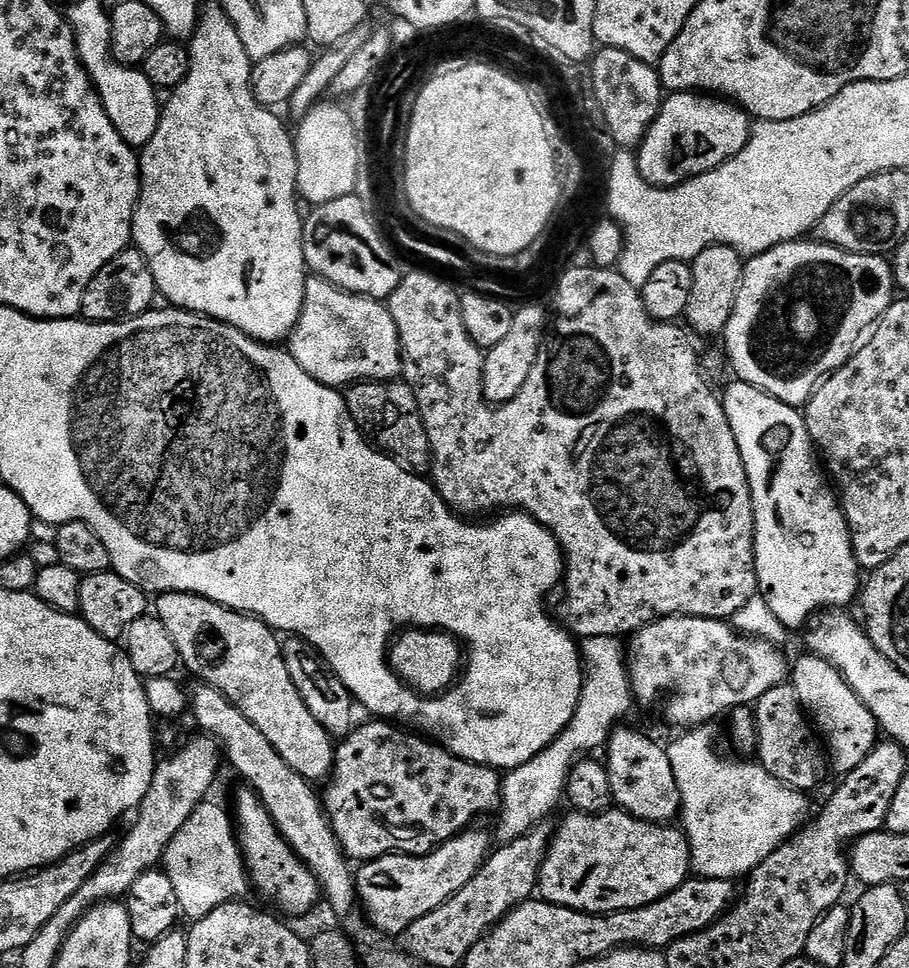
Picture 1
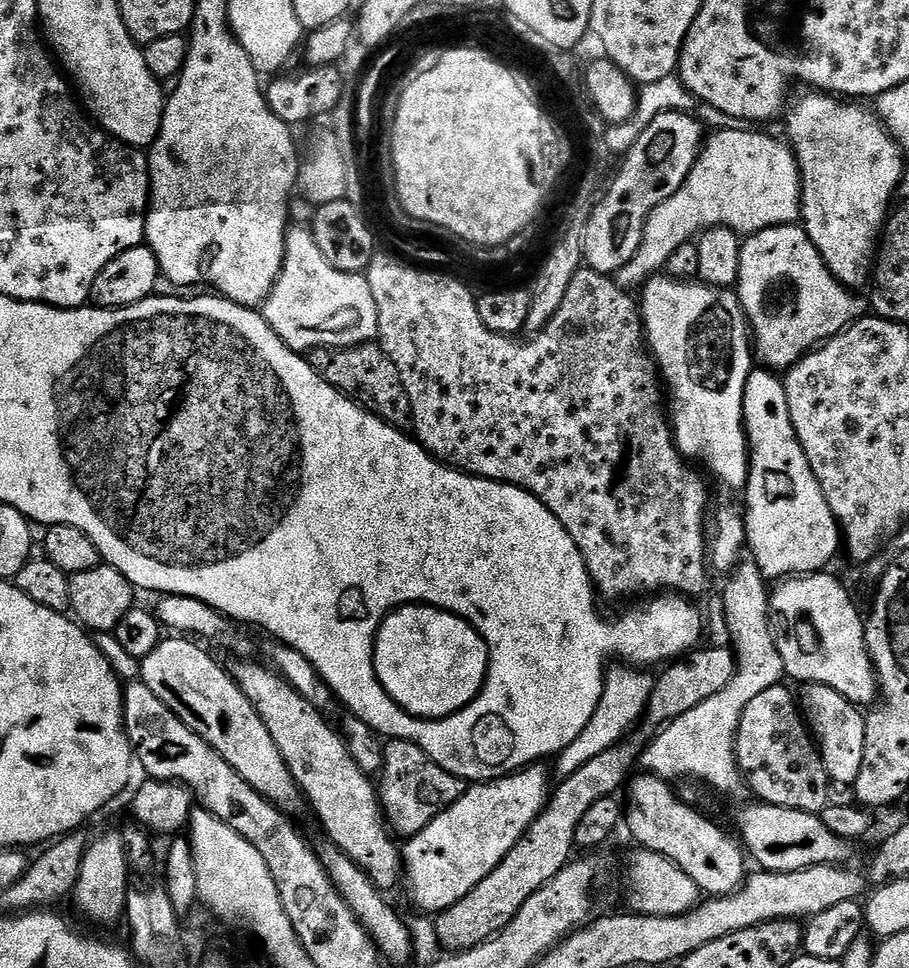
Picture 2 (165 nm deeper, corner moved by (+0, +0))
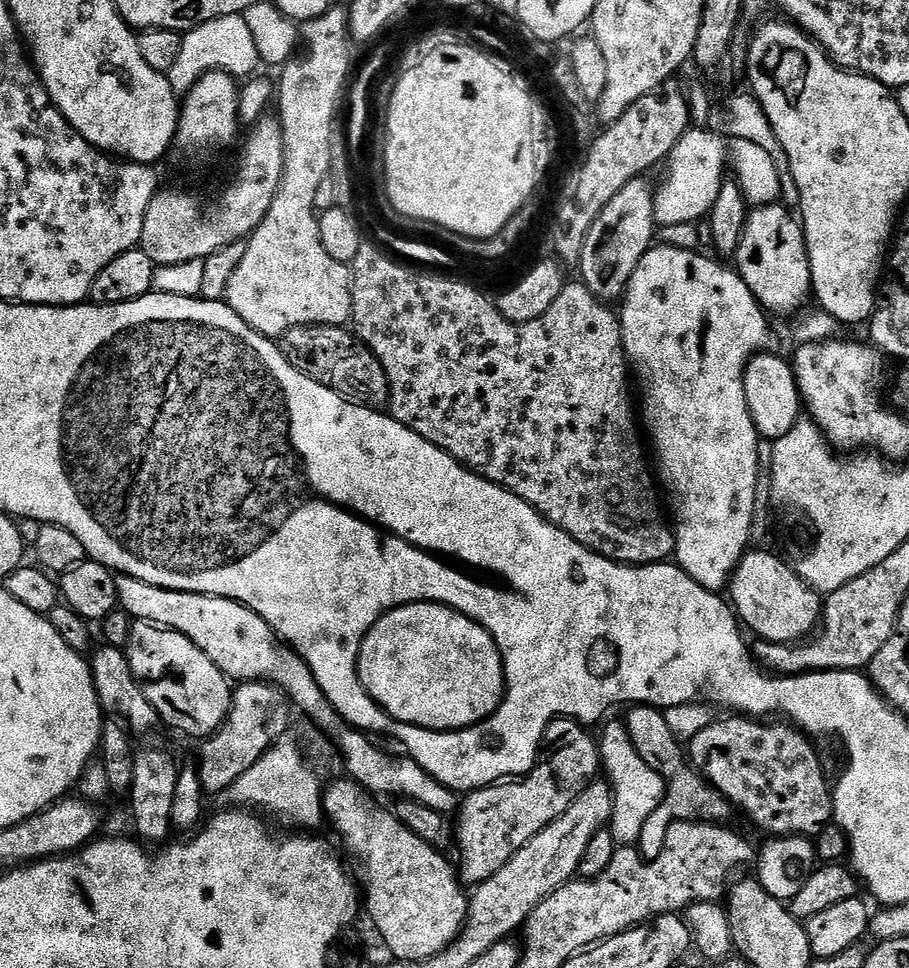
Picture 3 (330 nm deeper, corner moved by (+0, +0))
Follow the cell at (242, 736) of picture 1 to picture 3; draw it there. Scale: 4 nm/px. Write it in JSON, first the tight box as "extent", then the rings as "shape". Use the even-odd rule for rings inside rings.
{"extent":[126,622,233,738],"shape":[[[136,622],[129,627],[128,643],[126,645],[130,670],[134,670],[134,678],[142,686],[150,706],[159,714],[161,721],[165,725],[177,728],[180,732],[185,732],[188,736],[200,736],[207,738],[215,734],[224,725],[224,719],[228,717],[228,711],[232,705],[233,685],[190,638],[186,638],[177,632],[170,632],[156,627],[155,624]]]}

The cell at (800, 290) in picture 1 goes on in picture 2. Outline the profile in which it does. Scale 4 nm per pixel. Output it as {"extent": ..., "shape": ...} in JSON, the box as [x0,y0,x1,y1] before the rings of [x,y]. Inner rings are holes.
{"extent":[738,224,866,370],"shape":[[[779,224],[777,228],[753,232],[741,243],[738,295],[744,315],[748,317],[755,355],[761,365],[772,370],[791,368],[813,348],[849,328],[866,312],[865,301],[863,304],[855,291],[845,288],[834,278],[808,233],[796,224]]]}

